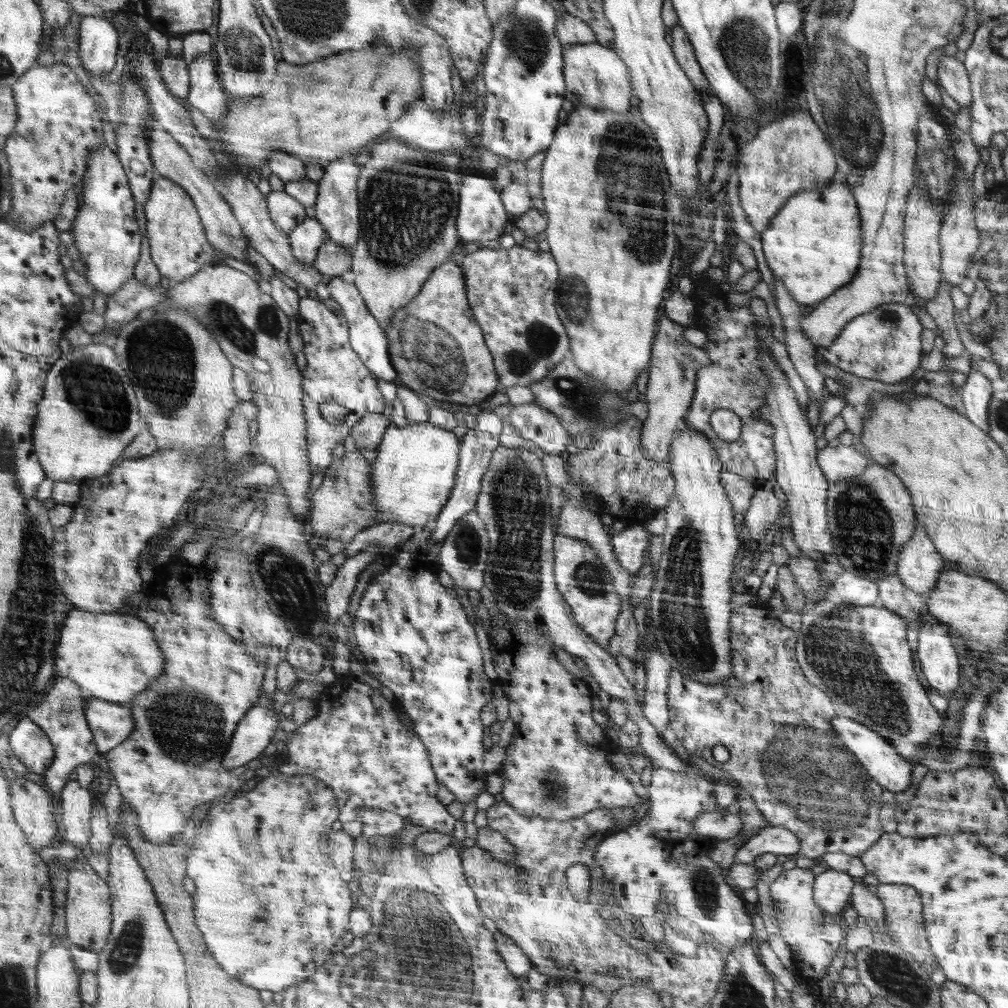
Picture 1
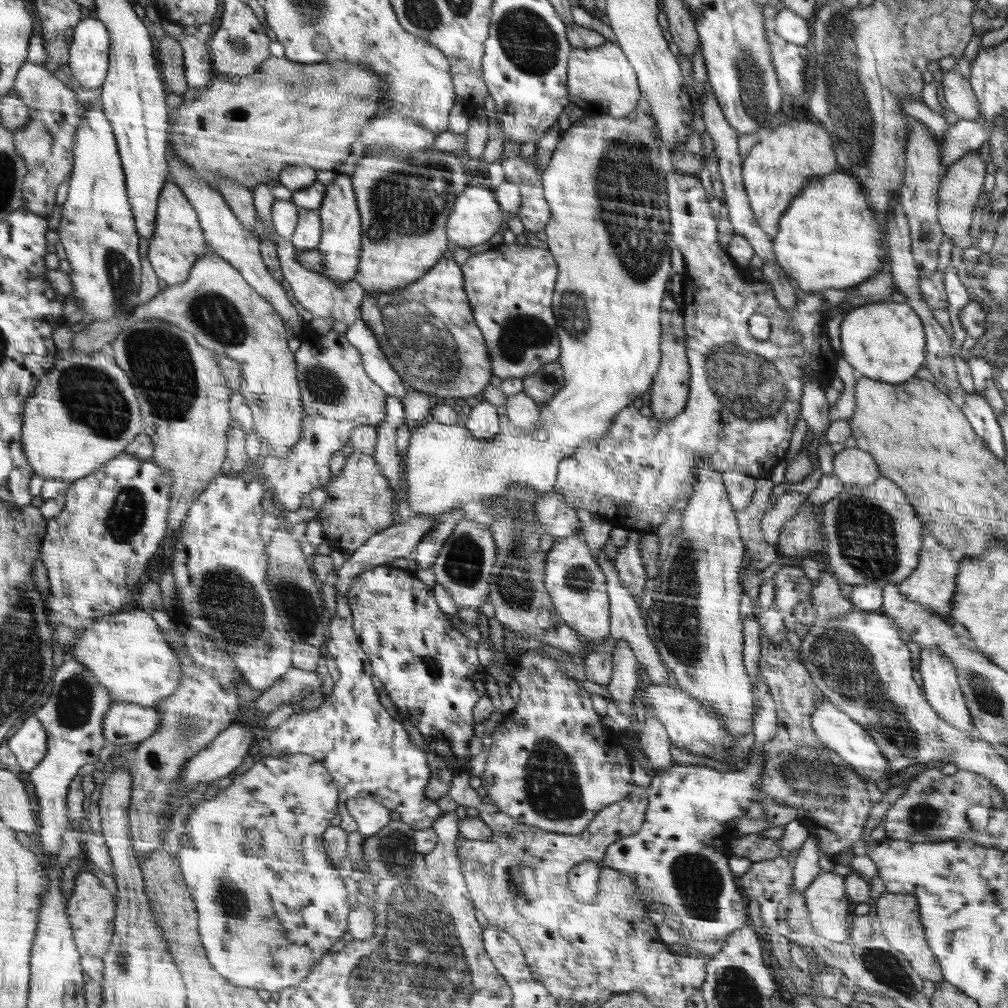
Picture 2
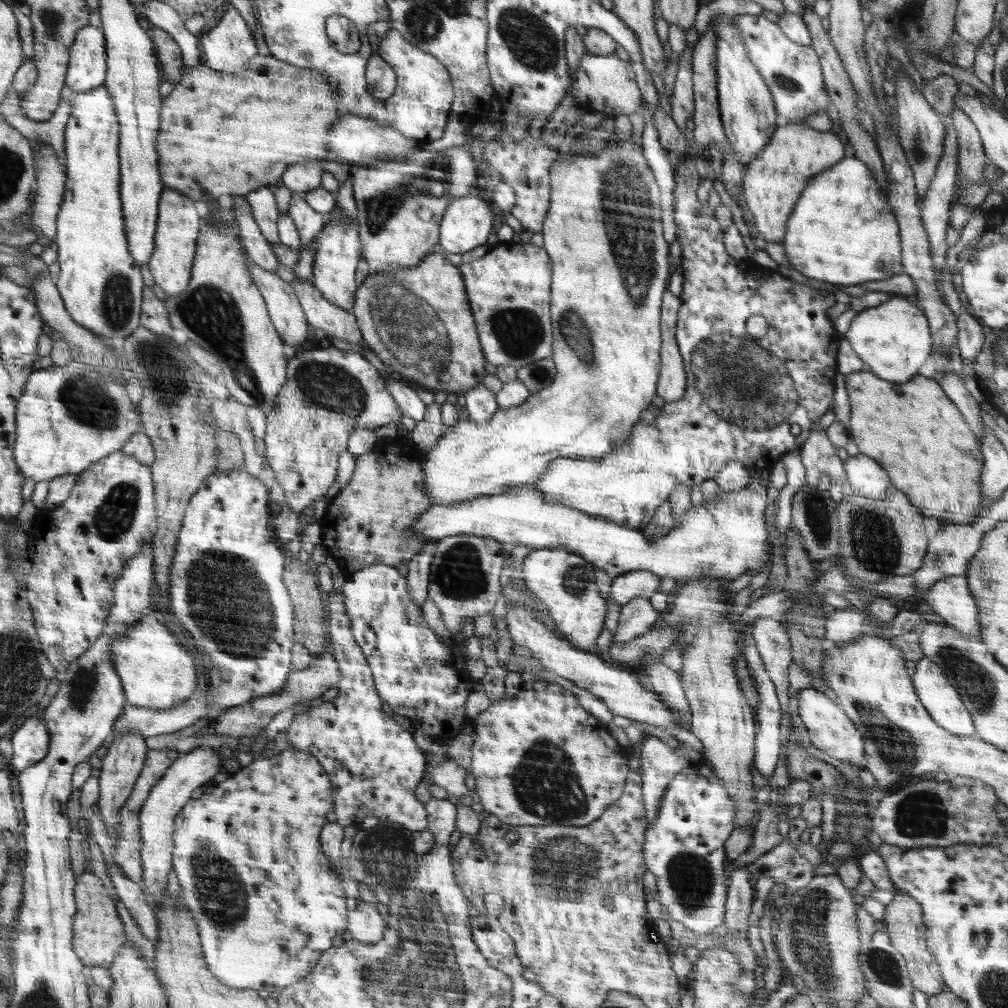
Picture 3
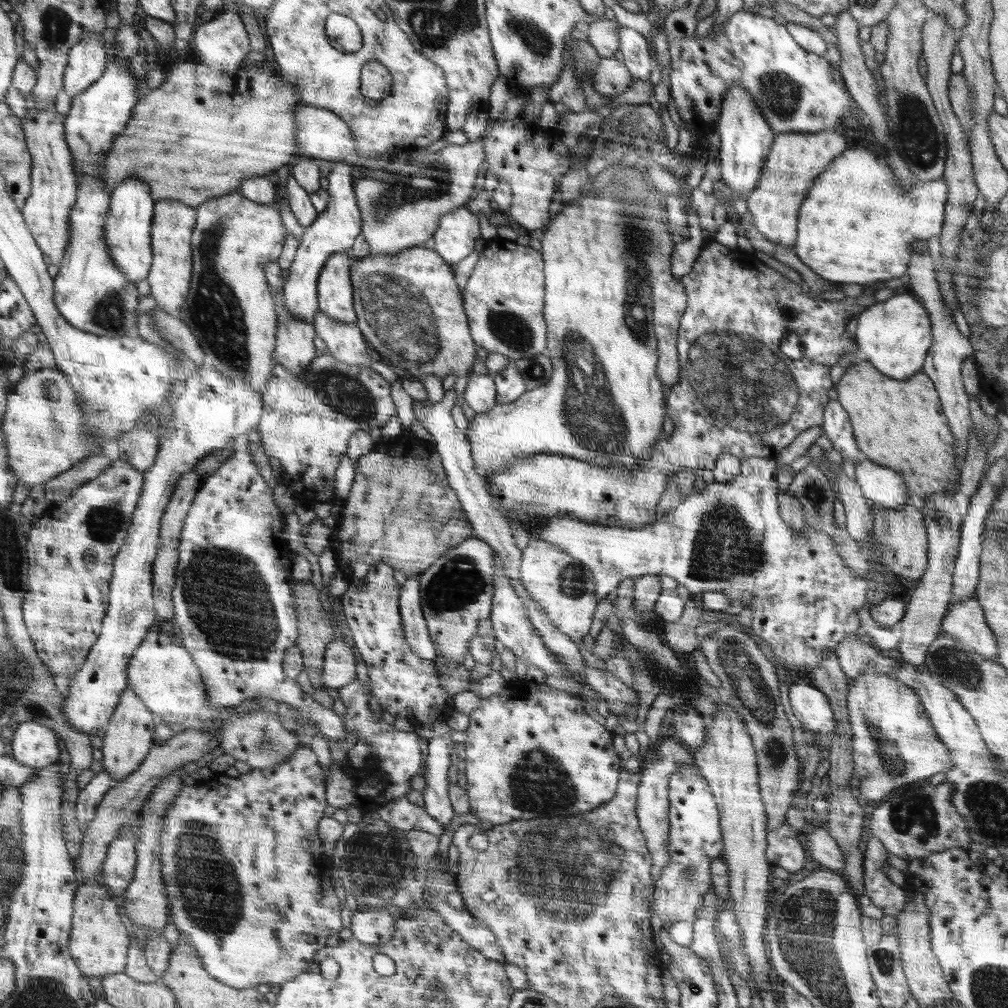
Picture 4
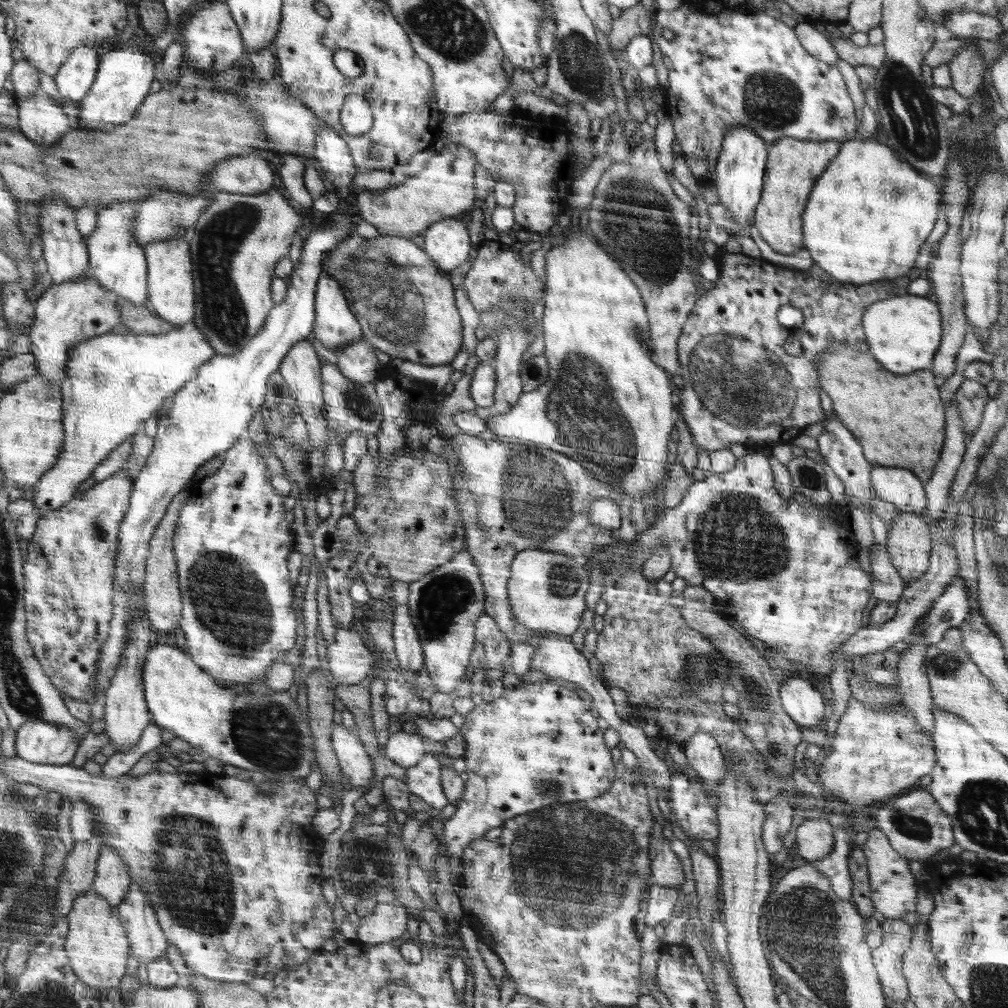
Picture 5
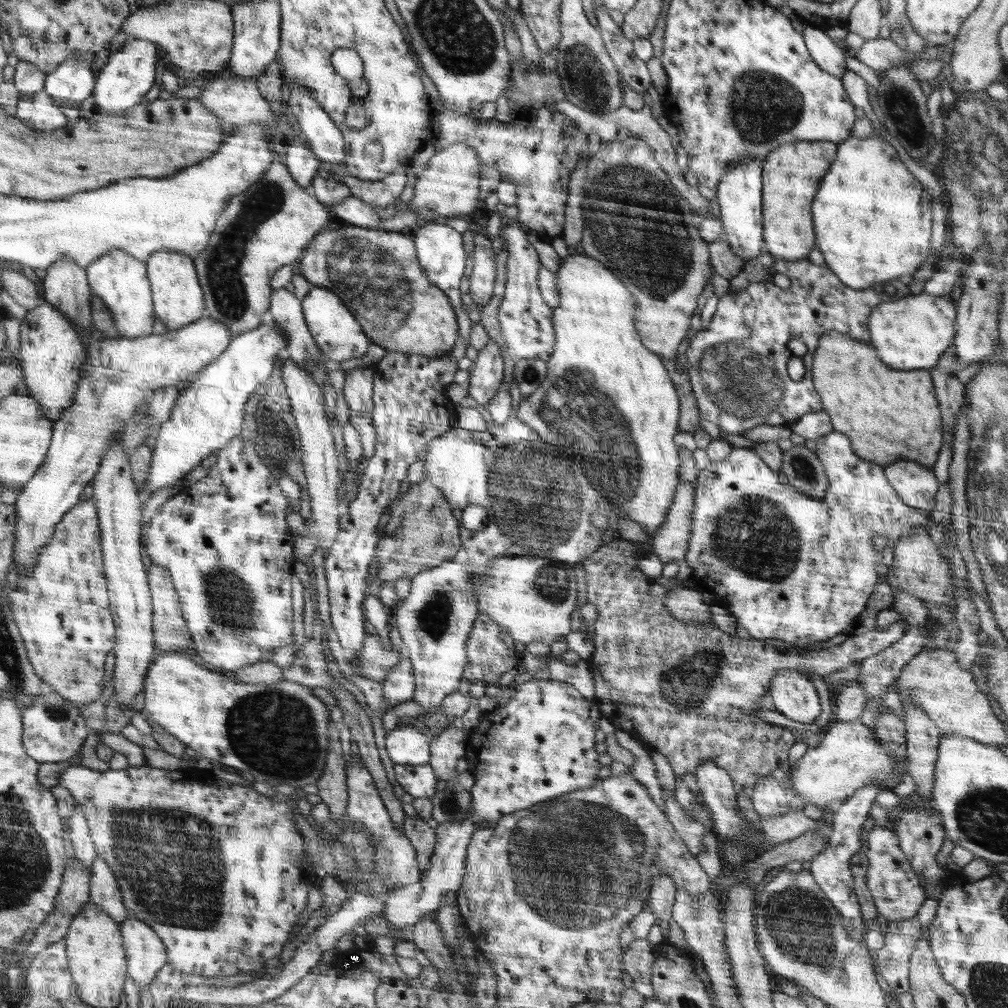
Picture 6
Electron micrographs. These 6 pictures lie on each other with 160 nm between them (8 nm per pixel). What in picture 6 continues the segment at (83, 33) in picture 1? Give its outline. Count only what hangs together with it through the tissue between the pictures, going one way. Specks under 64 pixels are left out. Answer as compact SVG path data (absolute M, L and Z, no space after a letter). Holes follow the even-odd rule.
M81 60L63 62L54 72L47 74L43 90L62 104L77 107L95 90L96 77L90 65Z

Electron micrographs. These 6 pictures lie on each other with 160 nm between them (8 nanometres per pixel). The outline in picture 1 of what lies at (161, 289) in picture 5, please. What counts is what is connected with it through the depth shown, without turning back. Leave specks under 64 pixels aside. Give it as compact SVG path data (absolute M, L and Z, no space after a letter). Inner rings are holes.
M158 176L155 180L150 197L143 206L151 257L161 275L171 279L172 283L174 280L182 281L199 272L204 265L222 261L229 267L246 273L256 282L263 280L258 270L247 262L226 255L217 256L209 240L206 240L206 230L191 196L172 182L172 179Z

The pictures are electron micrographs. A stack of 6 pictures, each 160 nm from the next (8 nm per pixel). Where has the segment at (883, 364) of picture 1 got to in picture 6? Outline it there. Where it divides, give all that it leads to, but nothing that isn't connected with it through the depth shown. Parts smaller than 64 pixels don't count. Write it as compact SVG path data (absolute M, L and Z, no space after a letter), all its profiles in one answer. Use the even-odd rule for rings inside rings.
M924 292L896 302L883 302L872 310L872 344L880 350L880 358L896 370L932 368L955 337L957 305L950 296L934 296Z

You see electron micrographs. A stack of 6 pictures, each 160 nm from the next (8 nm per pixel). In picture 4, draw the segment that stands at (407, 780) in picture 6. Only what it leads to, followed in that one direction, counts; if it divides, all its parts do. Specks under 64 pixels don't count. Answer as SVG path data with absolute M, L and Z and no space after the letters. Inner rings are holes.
M439 736L428 741L426 774L423 776L427 784L422 790L425 800L423 809L432 815L432 818L438 819L445 829L455 814L448 790L452 742L449 736Z

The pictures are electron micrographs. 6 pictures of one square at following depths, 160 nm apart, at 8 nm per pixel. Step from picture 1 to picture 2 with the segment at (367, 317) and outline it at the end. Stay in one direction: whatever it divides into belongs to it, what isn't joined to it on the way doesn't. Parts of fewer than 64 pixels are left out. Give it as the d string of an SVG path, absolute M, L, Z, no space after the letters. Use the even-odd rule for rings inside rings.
M359 315L347 328L344 338L362 354L363 366L372 378L372 382L383 387L383 392L386 395L402 400L406 396L403 379L388 362L373 330Z

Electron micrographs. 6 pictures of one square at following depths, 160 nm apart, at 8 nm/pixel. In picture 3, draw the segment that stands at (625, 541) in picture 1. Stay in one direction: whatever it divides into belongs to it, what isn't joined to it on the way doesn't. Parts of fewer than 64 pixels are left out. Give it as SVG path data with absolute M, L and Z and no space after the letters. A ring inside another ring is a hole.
M647 570L630 571L619 574L611 583L611 596L624 605L637 596L652 596L660 589L662 576Z

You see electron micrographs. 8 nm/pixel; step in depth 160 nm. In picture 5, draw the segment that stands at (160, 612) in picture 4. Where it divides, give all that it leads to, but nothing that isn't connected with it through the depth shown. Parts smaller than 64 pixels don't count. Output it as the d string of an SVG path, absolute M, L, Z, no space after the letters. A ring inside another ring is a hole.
M183 490L182 493L177 494L173 501L167 509L167 514L160 520L160 525L156 527L153 540L149 545L149 557L147 558L147 574L145 574L145 592L144 592L144 602L146 602L147 618L152 623L153 628L161 633L170 633L174 631L175 628L179 627L179 622L182 620L182 610L183 610L183 597L182 588L179 586L179 575L178 575L178 562L175 558L175 553L173 550L173 541L176 532L176 523L178 523L178 518L183 510L183 506L187 504L191 492L188 490Z

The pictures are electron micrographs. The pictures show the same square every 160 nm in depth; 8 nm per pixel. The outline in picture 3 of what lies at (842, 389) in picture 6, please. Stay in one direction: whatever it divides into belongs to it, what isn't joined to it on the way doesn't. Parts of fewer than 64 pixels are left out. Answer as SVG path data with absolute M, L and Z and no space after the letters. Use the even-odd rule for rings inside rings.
M862 370L853 371L844 377L845 386L847 387L847 393L850 395L851 402L851 422L848 434L855 440L860 453L875 459L876 463L884 462L884 466L888 466L887 473L890 474L892 486L903 491L910 501L919 507L921 512L927 514L928 517L937 519L940 523L972 525L974 519L976 519L976 514L981 511L979 506L983 506L983 498L981 495L981 472L983 469L982 464L984 463L983 455L980 451L979 440L972 433L972 430L968 428L968 424L964 422L960 410L946 397L940 384L936 383L935 379L930 377L929 373L916 375L911 382L906 383L889 382L883 378L874 376L874 374L870 374L870 372L862 372Z

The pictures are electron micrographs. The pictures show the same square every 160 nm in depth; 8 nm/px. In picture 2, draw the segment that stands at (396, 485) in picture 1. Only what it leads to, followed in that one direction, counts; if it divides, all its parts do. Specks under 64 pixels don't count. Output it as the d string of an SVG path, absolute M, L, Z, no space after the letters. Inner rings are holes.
M601 114L595 117L585 117L563 131L559 138L557 147L552 153L549 165L543 170L541 178L543 181L543 194L551 207L551 220L547 222L544 232L547 234L548 250L552 250L554 260L558 264L558 276L553 290L551 307L556 319L557 333L560 343L560 354L558 362L561 364L564 374L564 387L548 401L546 405L538 405L540 410L540 425L528 435L528 433L514 432L514 434L500 434L488 440L474 438L472 432L465 426L439 424L430 422L421 428L412 430L412 435L406 448L404 456L403 478L408 486L408 506L412 508L413 514L441 515L452 509L462 507L470 501L482 501L484 499L498 496L508 490L514 483L524 485L541 492L553 492L558 477L559 463L582 446L584 441L599 441L608 430L612 430L612 424L616 417L628 408L628 404L634 403L642 392L654 384L655 376L660 362L660 302L666 294L666 282L670 278L670 242L671 228L668 220L668 195L667 179L660 170L659 144L655 134L650 127L638 124L638 120L629 117L614 118L609 114Z

